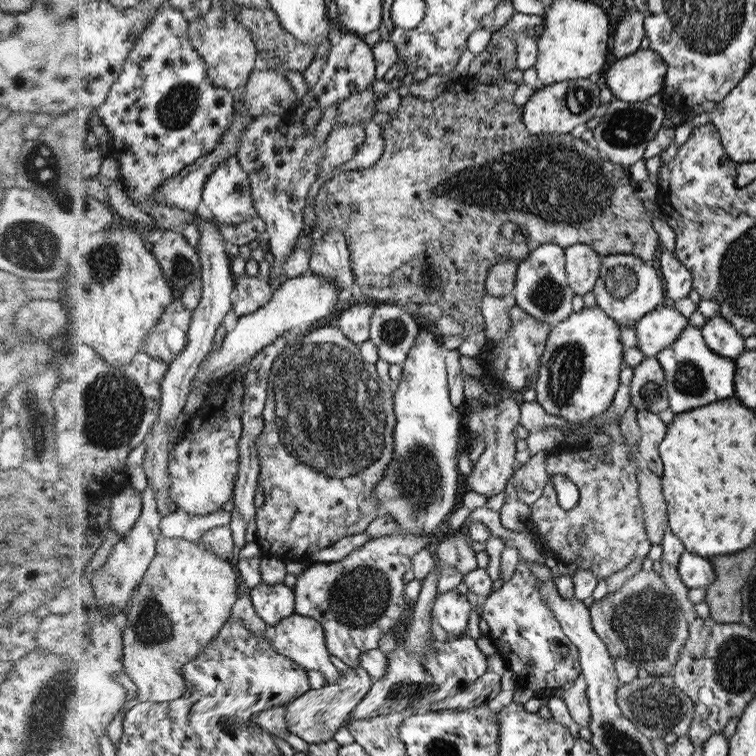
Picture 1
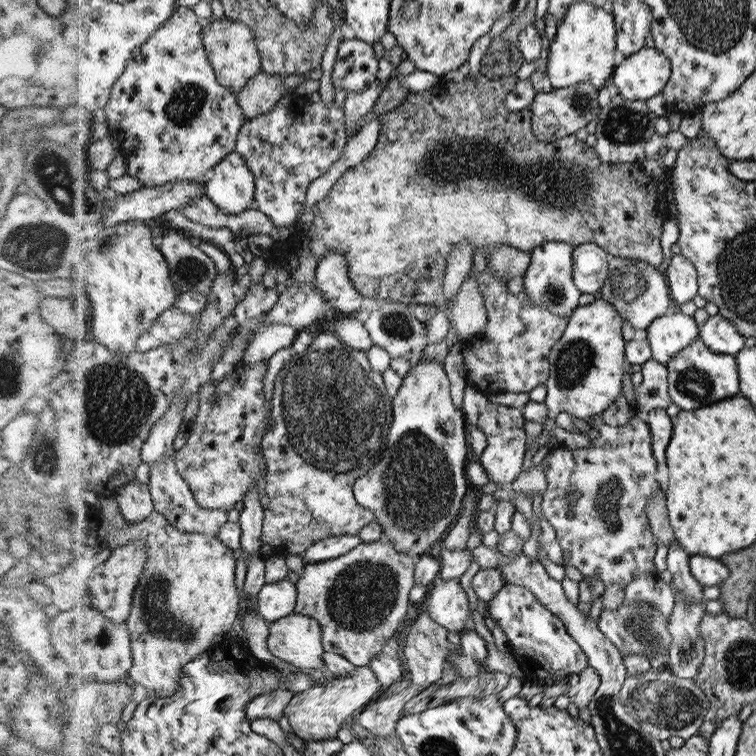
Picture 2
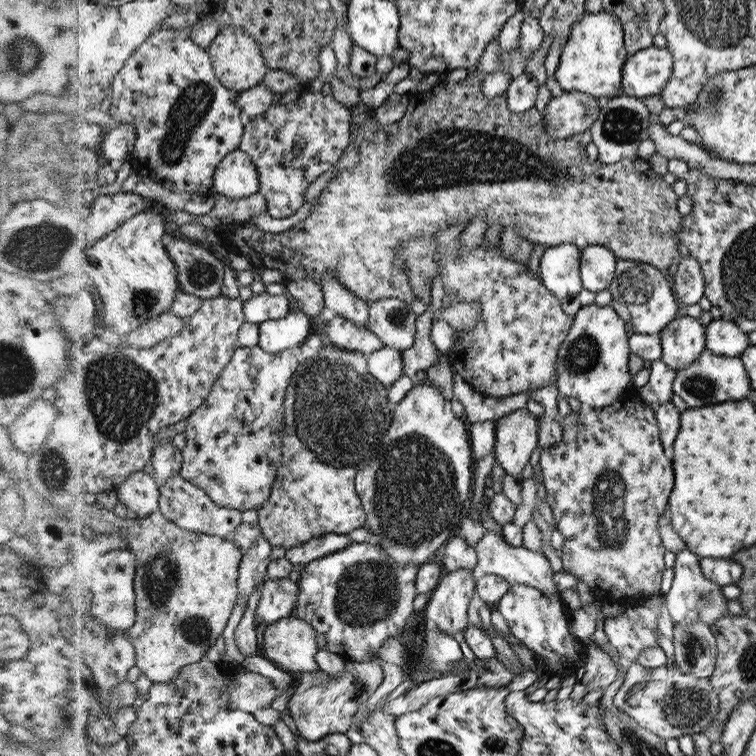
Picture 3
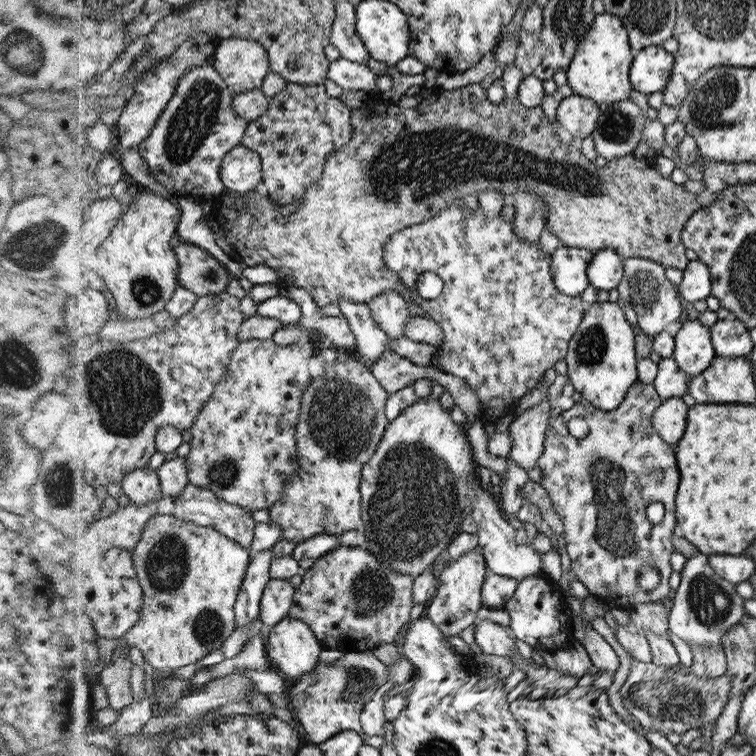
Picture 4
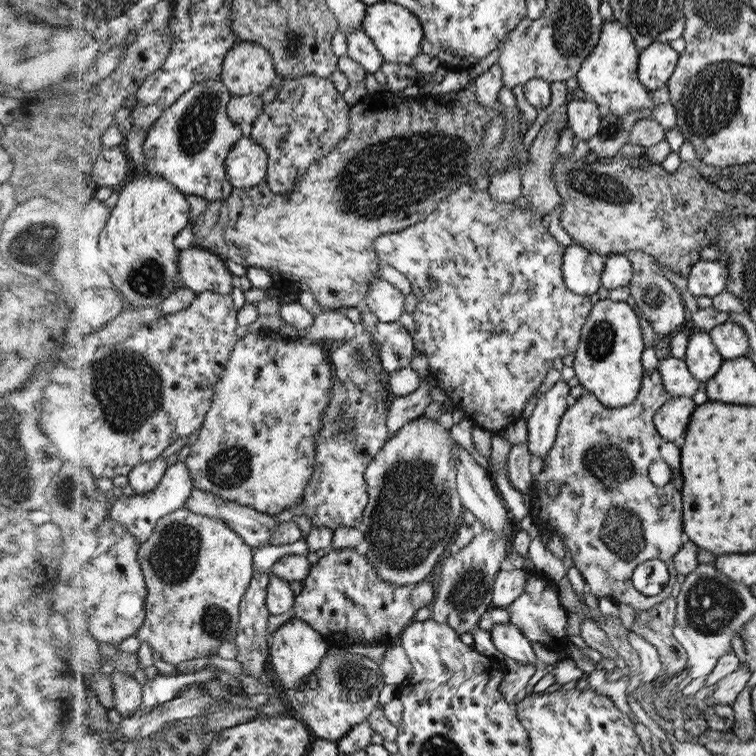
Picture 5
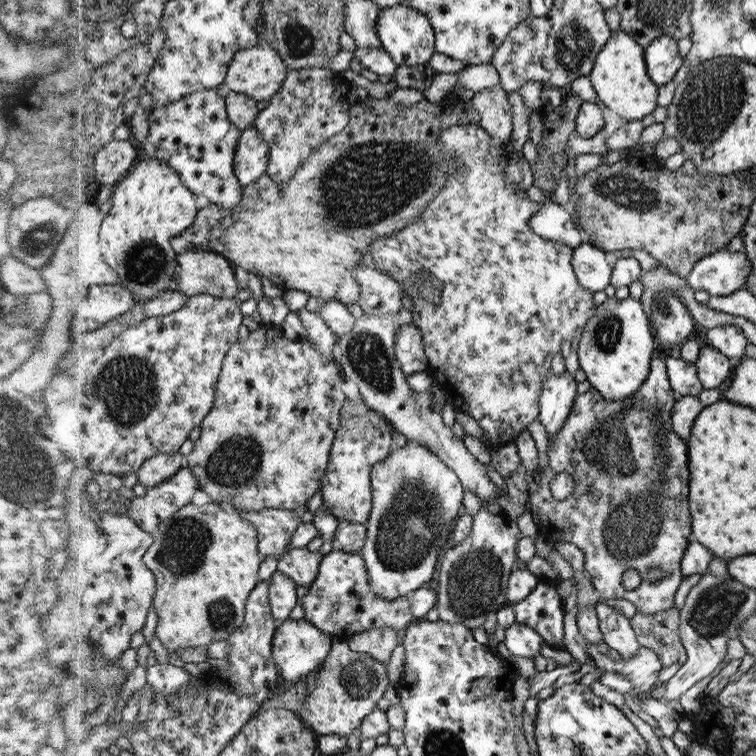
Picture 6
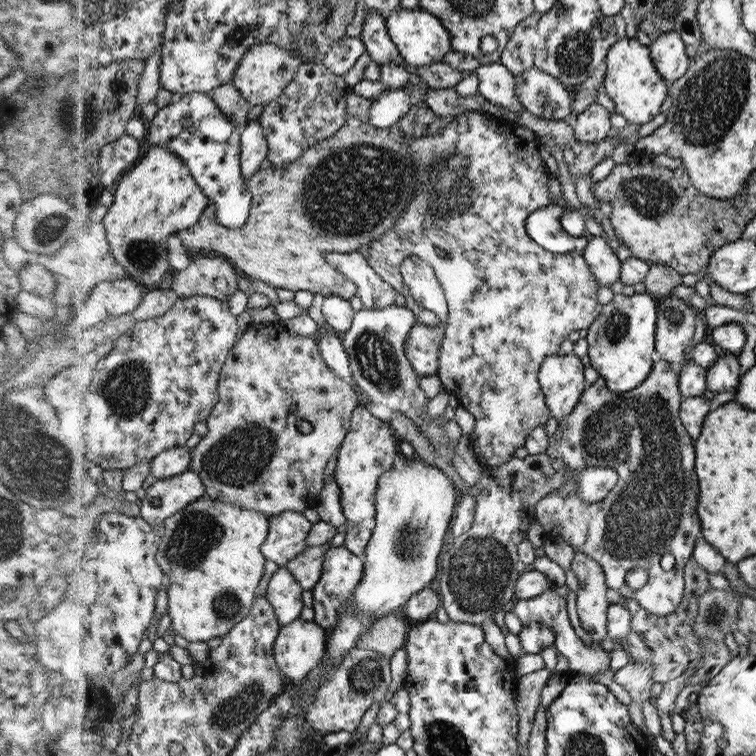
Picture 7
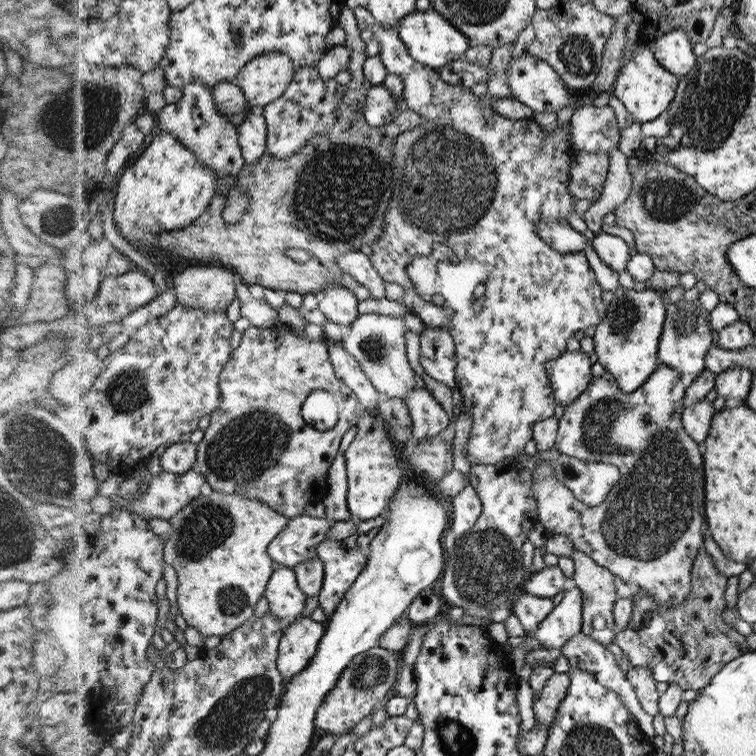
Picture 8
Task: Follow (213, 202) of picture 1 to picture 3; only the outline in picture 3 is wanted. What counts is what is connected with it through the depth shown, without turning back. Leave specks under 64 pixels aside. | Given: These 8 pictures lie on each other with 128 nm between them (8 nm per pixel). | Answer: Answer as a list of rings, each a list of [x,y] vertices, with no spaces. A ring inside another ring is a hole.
[[[232,152],[217,170],[216,191],[230,199],[246,199],[261,192],[261,172],[248,152]]]

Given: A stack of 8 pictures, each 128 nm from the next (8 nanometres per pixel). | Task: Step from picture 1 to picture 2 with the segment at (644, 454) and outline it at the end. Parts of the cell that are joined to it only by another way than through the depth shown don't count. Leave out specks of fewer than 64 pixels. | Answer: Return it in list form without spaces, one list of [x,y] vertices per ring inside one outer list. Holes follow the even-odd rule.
[[[666,408],[651,410],[644,417],[652,433],[653,455],[657,459],[657,481],[668,484],[668,469],[665,452],[673,436],[673,420],[666,413]]]

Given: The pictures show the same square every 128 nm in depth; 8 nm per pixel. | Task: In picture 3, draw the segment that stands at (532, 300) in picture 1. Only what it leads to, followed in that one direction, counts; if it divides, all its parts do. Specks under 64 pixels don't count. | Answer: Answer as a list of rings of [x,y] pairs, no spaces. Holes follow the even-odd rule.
[[[564,243],[546,247],[540,258],[538,275],[542,284],[558,298],[578,296],[582,290],[582,250],[576,244]]]

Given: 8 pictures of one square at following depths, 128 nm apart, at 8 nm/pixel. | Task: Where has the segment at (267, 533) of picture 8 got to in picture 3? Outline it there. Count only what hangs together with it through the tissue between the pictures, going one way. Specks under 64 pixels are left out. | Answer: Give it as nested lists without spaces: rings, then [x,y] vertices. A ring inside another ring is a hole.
[[[161,510],[146,518],[131,515],[128,523],[126,536],[130,536],[130,549],[138,555],[135,582],[138,622],[129,631],[136,648],[136,666],[154,684],[170,688],[186,666],[205,660],[210,646],[220,644],[218,639],[222,638],[238,604],[245,550],[224,537],[186,530]]]

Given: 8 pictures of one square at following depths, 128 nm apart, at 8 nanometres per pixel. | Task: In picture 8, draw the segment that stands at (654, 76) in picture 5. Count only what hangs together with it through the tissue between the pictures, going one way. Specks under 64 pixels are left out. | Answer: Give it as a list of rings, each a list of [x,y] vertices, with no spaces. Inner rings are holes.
[[[674,29],[656,37],[650,48],[666,69],[681,77],[690,74],[697,63],[697,57],[692,53],[693,45],[689,33]]]

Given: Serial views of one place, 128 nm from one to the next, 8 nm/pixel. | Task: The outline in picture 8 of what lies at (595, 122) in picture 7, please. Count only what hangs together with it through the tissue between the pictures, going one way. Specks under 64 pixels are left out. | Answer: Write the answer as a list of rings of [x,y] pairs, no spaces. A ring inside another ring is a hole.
[[[608,104],[602,107],[585,105],[575,110],[570,118],[570,128],[576,149],[590,154],[604,152],[607,155],[618,149],[616,142],[620,142],[620,128],[612,107]]]

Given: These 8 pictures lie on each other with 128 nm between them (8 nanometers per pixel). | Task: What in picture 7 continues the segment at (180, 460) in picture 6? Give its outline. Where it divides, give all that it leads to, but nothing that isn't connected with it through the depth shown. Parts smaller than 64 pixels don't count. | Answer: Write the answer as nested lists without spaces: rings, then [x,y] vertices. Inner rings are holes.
[[[186,446],[174,447],[159,454],[151,465],[154,476],[169,479],[193,468],[193,451]]]

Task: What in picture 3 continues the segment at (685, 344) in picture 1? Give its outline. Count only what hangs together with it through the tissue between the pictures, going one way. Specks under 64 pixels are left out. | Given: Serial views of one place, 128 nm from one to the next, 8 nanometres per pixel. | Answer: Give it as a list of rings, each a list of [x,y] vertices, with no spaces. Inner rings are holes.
[[[704,349],[692,364],[676,370],[672,391],[686,402],[688,408],[696,409],[726,401],[748,399],[753,389],[750,388],[749,373],[740,357],[722,356]]]

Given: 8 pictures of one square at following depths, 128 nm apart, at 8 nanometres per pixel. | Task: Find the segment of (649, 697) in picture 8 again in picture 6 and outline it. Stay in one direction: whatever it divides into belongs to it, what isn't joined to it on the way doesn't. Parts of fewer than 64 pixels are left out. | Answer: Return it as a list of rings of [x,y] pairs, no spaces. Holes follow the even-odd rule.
[[[588,641],[585,644],[587,652],[599,669],[630,678],[630,682],[633,684],[633,694],[638,698],[645,697],[658,684],[662,664],[651,648],[640,647],[636,657],[612,661],[609,656],[598,651],[596,644]]]

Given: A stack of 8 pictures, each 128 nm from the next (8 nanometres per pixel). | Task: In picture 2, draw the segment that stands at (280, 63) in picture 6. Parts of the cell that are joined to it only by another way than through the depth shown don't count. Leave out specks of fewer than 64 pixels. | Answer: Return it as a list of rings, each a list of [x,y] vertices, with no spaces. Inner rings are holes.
[[[228,16],[204,24],[205,47],[223,85],[240,92],[263,70],[263,58],[257,36],[250,25]]]

